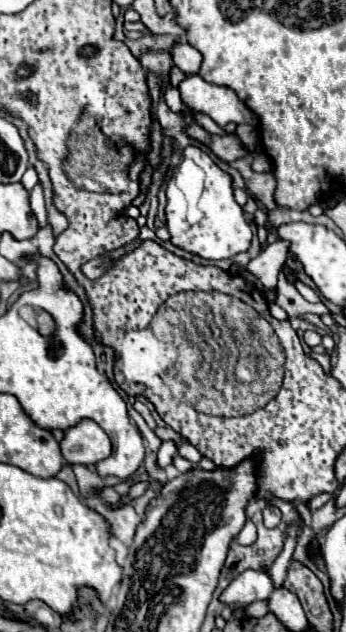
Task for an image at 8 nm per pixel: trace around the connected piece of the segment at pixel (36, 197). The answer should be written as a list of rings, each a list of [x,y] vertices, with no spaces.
[[[40,182],[36,184],[30,193],[30,206],[38,221],[39,227],[44,227],[48,222],[48,217],[45,207],[43,188]]]

